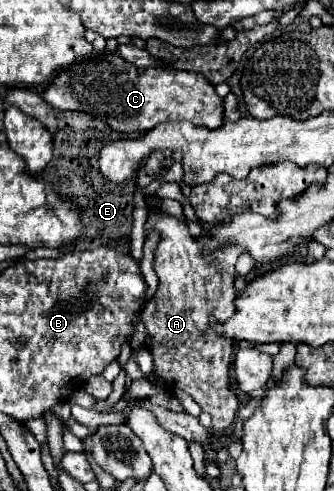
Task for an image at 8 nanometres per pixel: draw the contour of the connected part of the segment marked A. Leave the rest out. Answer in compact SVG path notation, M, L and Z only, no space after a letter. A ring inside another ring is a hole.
M152 204L146 234L150 230L158 230L162 238L154 258L154 270L160 284L140 314L148 332L144 348L154 358L154 374L162 380L162 386L172 392L188 392L200 408L212 416L212 426L224 430L234 424L240 408L240 398L232 392L228 380L234 340L216 334L216 330L210 328L210 318L216 316L224 322L236 314L234 274L220 272L220 268L234 268L238 256L246 250L241 246L228 246L228 250L220 250L220 266L212 266L212 262L200 254L200 246L196 246L196 238L190 236L188 226L182 220L156 210Z

